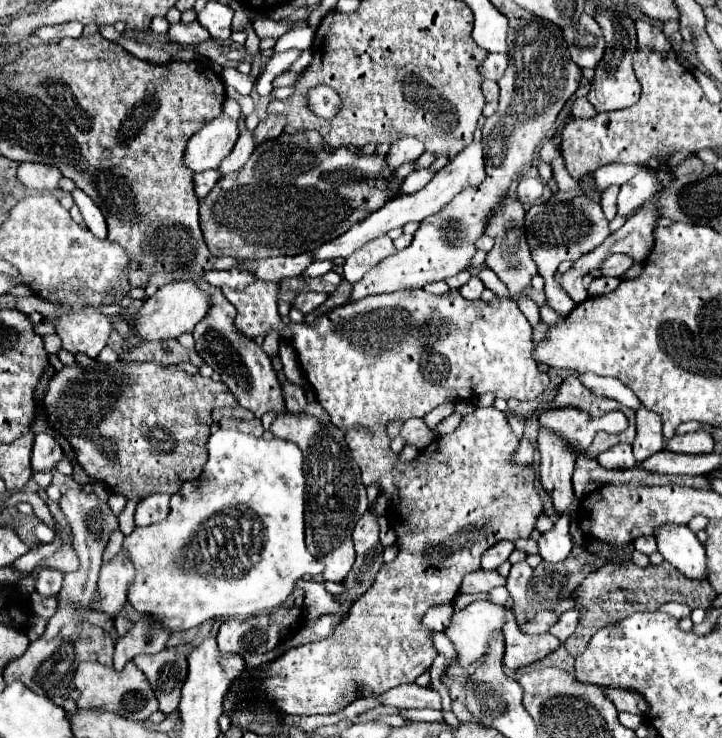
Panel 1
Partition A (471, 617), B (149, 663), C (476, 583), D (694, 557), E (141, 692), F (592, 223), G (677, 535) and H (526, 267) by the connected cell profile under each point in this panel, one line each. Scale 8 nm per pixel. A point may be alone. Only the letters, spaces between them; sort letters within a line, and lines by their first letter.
A
B
C
D G
E
F
H

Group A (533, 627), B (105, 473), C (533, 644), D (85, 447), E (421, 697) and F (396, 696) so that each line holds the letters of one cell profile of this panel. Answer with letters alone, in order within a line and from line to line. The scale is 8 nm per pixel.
A
B D
C
E F

